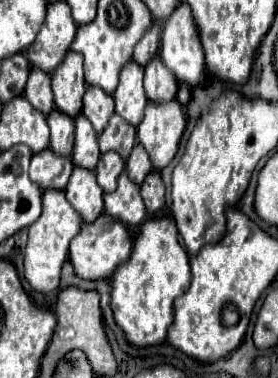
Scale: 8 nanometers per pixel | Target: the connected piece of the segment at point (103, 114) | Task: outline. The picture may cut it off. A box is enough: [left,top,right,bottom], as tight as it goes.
[83,86,115,134]

